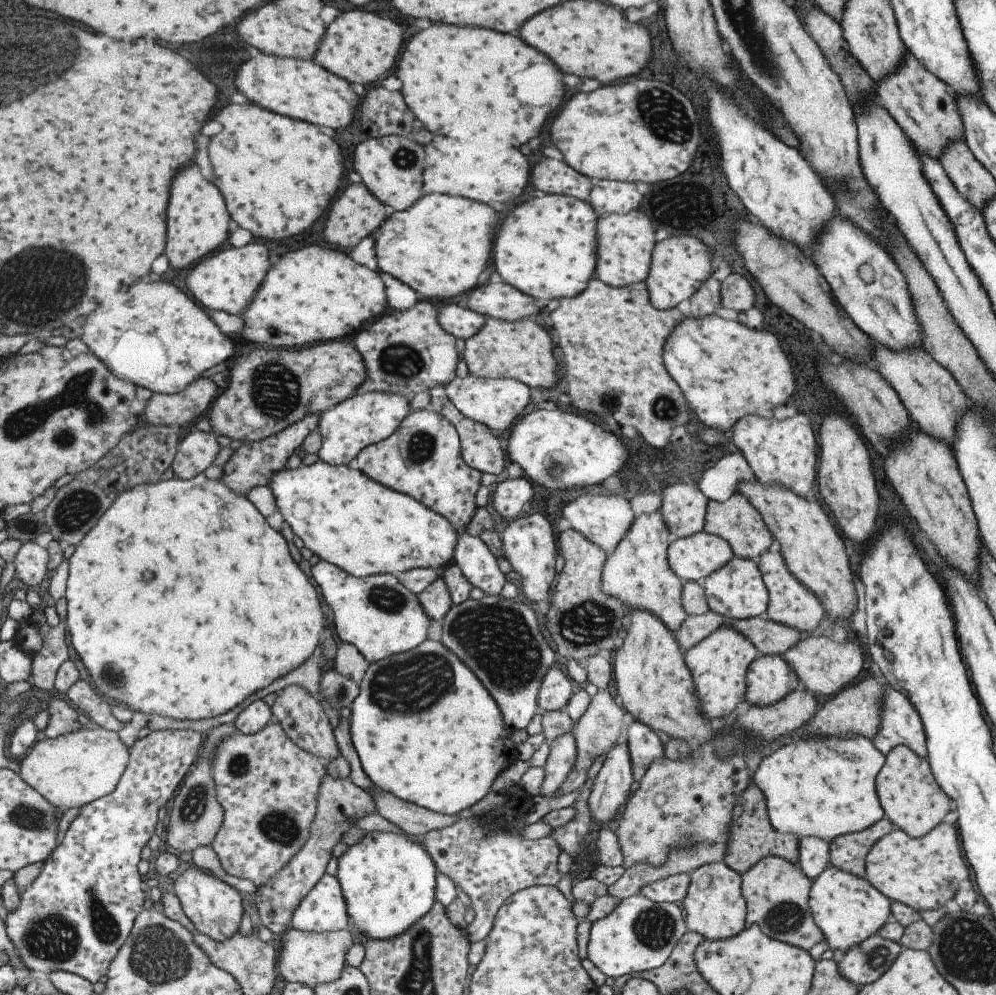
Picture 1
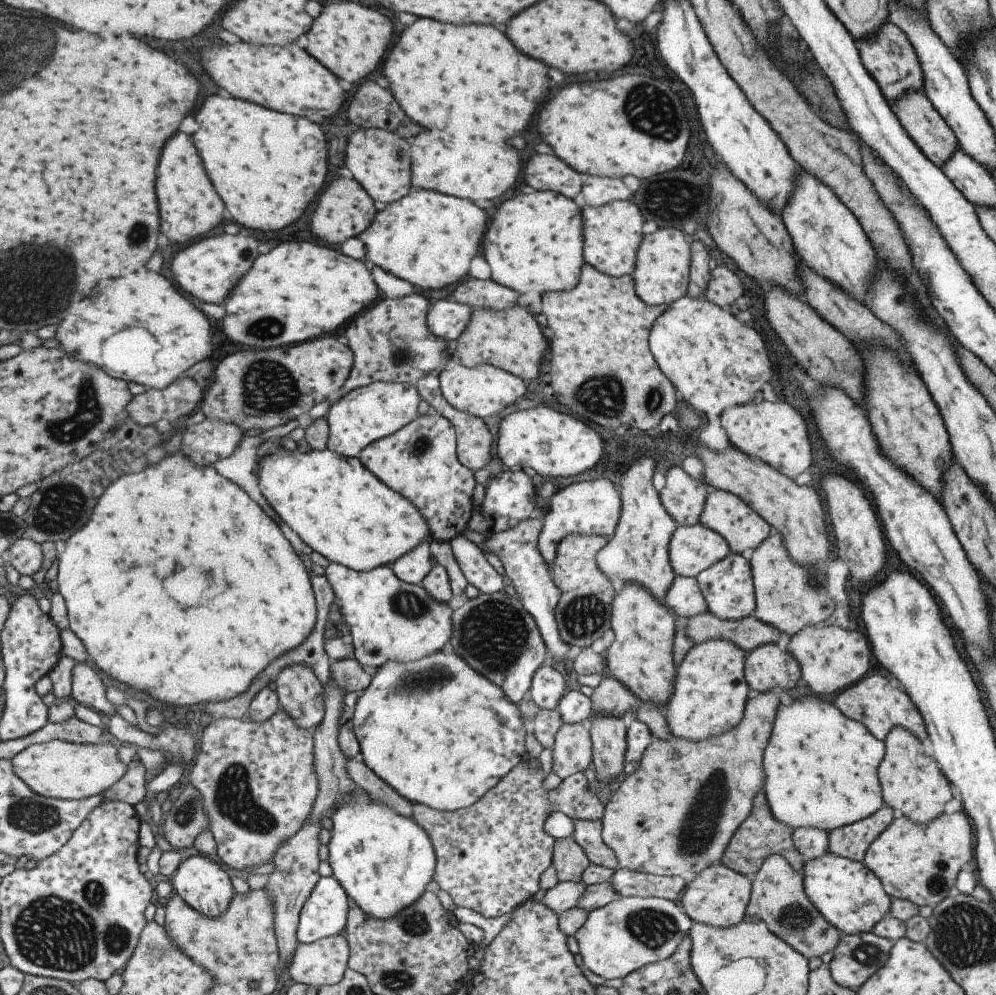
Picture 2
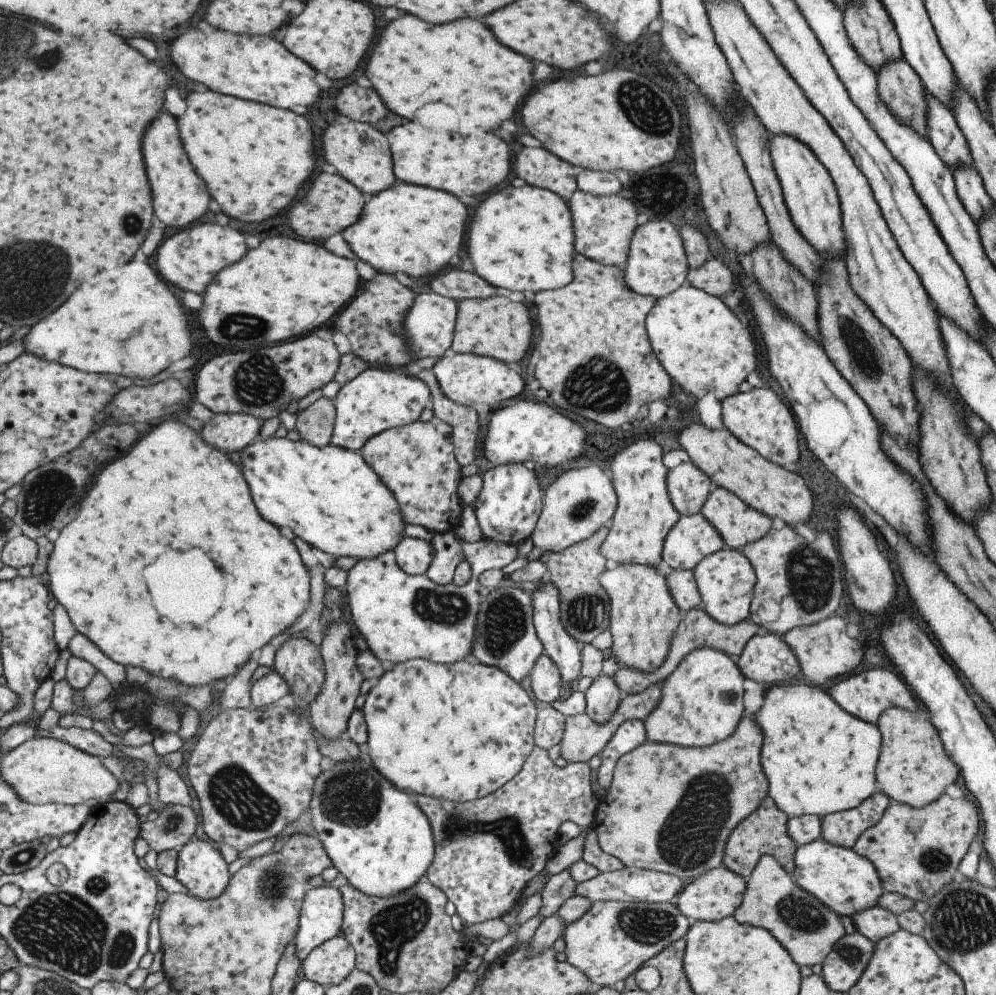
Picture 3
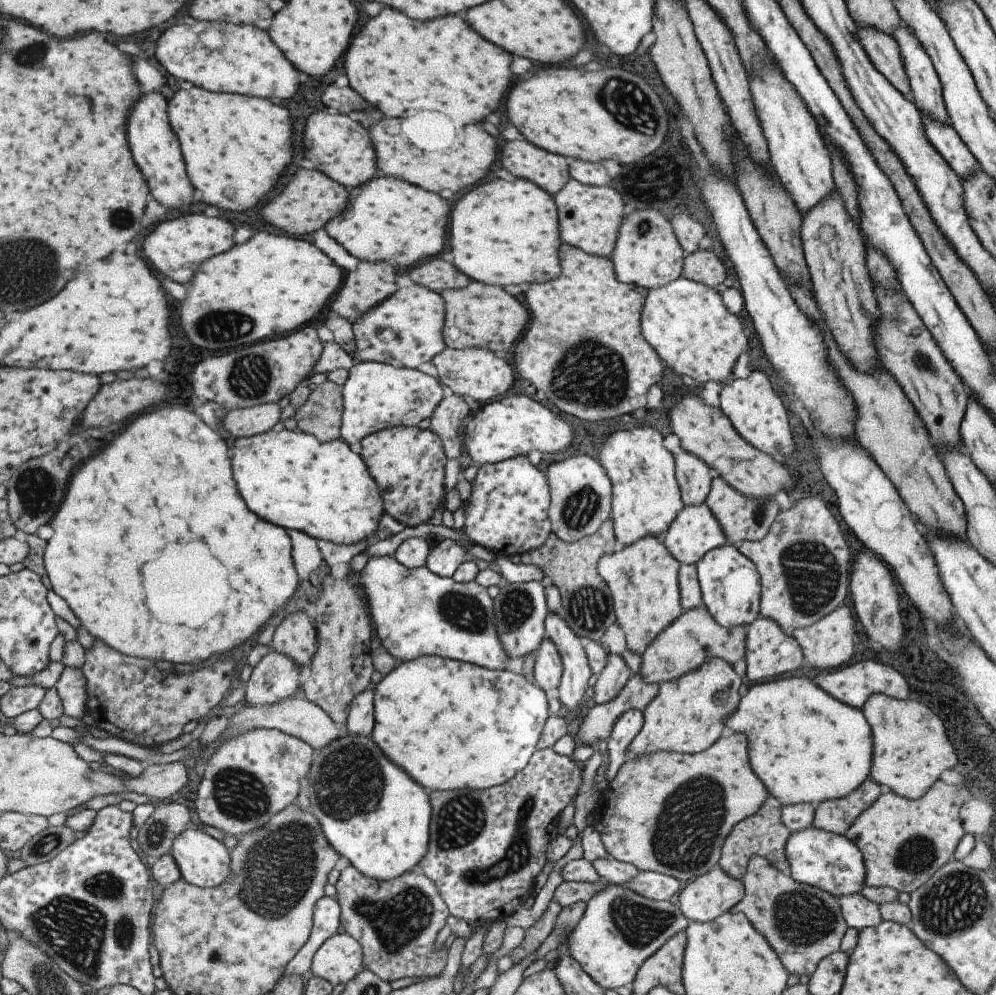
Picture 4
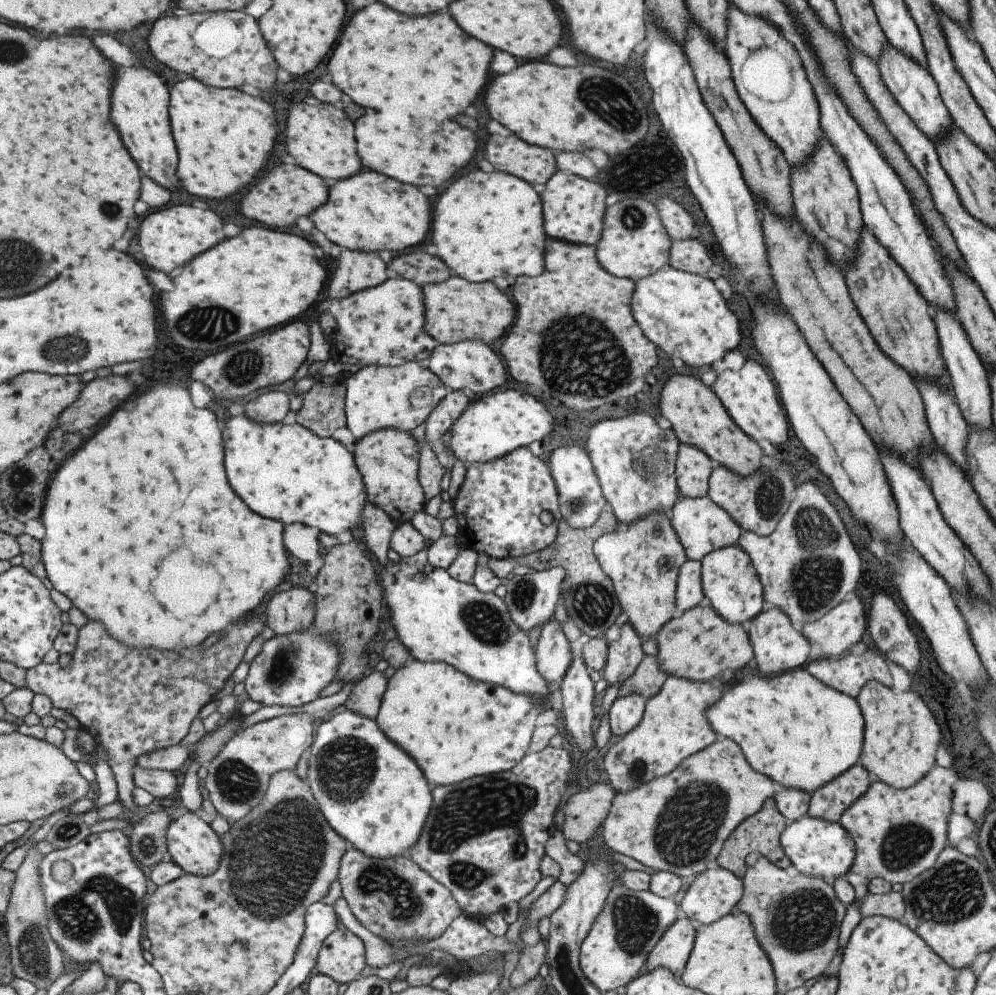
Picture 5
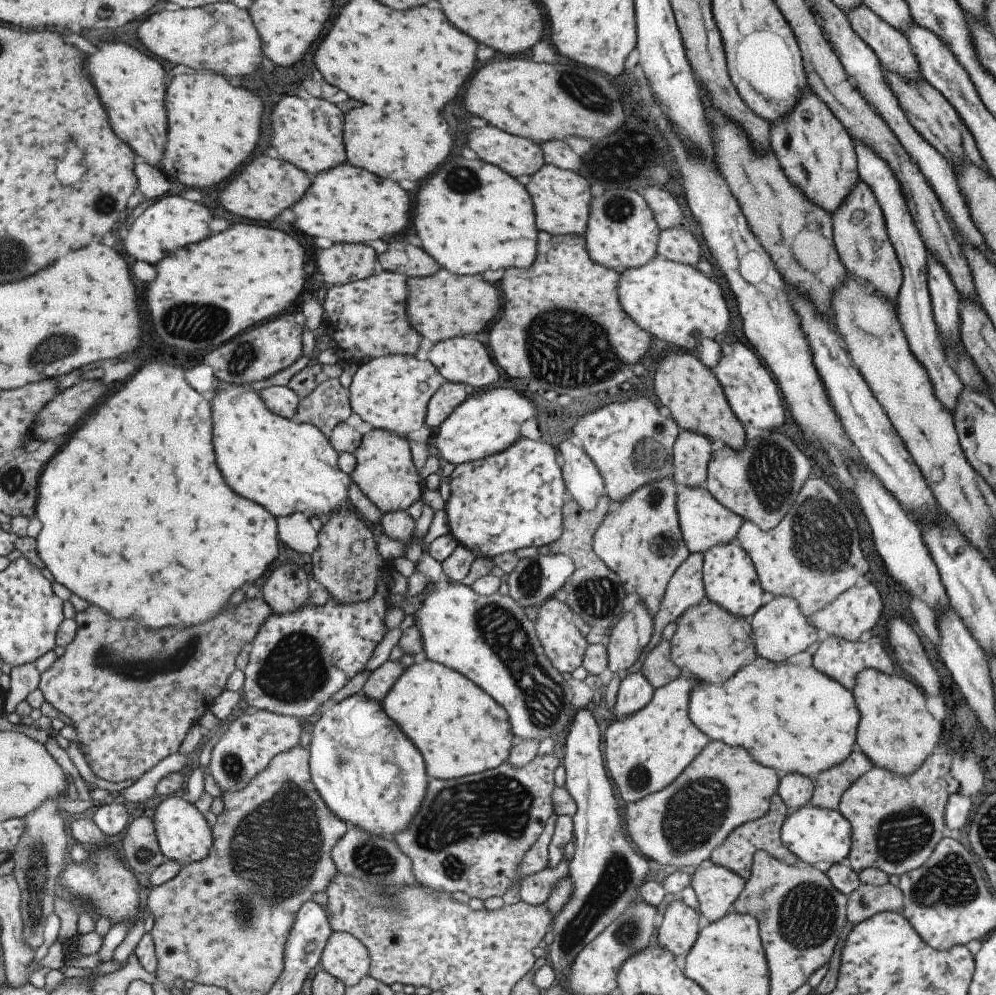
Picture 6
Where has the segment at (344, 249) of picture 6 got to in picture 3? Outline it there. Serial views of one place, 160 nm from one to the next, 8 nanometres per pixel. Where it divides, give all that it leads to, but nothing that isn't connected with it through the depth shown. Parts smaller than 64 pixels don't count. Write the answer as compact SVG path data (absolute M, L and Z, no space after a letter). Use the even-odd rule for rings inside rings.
M379 273L370 280L362 282L359 292L348 302L347 306L339 312L335 320L335 328L342 332L349 342L349 348L353 356L363 360L365 364L375 364L375 366L403 366L410 361L416 360L411 358L410 352L406 349L408 346L404 341L404 316L410 309L414 301L414 293L410 288L405 288L396 278L395 275Z

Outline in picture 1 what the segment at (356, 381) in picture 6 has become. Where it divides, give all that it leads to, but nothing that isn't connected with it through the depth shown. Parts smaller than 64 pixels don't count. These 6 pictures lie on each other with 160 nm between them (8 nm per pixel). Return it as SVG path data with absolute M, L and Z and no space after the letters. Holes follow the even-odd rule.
M387 392L354 394L337 405L326 409L313 422L321 436L318 460L325 464L347 465L368 445L385 440L409 414L409 397Z

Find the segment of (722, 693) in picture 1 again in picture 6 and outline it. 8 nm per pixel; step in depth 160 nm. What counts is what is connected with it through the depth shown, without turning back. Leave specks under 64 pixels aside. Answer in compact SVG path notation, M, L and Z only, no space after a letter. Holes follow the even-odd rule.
M679 674L665 686L654 689L641 710L628 717L614 718L602 734L605 768L625 802L639 801L646 794L664 789L709 742L688 717L688 700L696 684L697 679Z

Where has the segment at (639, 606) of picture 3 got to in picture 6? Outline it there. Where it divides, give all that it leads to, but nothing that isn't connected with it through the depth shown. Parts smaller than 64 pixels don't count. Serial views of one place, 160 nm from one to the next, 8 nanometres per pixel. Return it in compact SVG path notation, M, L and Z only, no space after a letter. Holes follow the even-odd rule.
M671 478L650 482L634 490L624 501L620 502L618 510L607 513L600 525L593 533L590 548L613 574L616 574L618 583L627 593L637 594L638 600L653 617L658 611L663 593L673 571L683 562L689 552L683 542L676 511L676 495L673 491Z

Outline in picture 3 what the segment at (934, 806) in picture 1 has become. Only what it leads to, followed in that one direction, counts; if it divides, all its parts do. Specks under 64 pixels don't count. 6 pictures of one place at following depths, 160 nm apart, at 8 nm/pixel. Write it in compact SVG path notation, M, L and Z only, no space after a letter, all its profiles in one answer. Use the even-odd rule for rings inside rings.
M897 707L885 709L877 728L880 732L880 751L875 767L877 790L889 800L920 809L937 800L949 782L957 780L957 768L945 756L937 732L927 720L919 720Z

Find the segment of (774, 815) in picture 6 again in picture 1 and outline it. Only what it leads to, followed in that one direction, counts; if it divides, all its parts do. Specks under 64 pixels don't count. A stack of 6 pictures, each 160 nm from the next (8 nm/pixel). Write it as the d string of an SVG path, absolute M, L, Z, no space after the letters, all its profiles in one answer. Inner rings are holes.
M749 784L737 798L737 804L733 806L733 816L731 816L730 826L724 840L725 853L722 863L739 875L747 872L765 856L777 856L794 865L798 862L797 840L798 838L793 834L773 830L761 790Z

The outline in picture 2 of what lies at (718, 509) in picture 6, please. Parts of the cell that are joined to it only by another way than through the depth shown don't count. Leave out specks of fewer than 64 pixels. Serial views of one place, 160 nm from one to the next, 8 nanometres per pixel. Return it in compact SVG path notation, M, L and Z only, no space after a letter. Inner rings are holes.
M697 523L691 527L678 526L668 543L668 559L675 575L694 577L729 554L728 544L722 536Z

